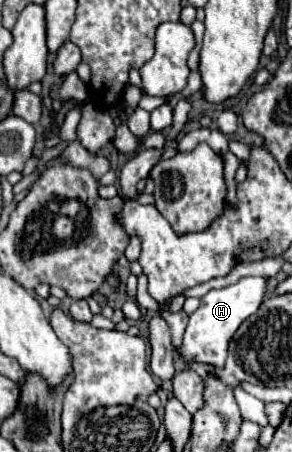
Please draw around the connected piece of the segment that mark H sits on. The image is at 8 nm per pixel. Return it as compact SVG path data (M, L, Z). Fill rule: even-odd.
M240 278L236 284L224 286L220 290L210 290L200 300L200 308L194 314L190 314L190 322L182 342L182 356L186 360L198 360L198 362L224 368L226 346L230 344L240 324L258 310L258 306L264 300L266 286L268 286L266 278Z

